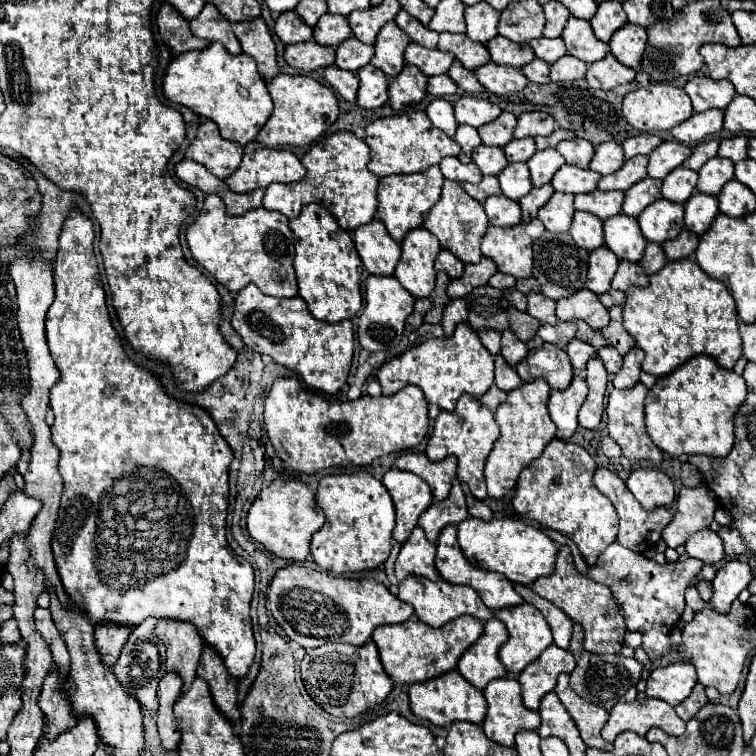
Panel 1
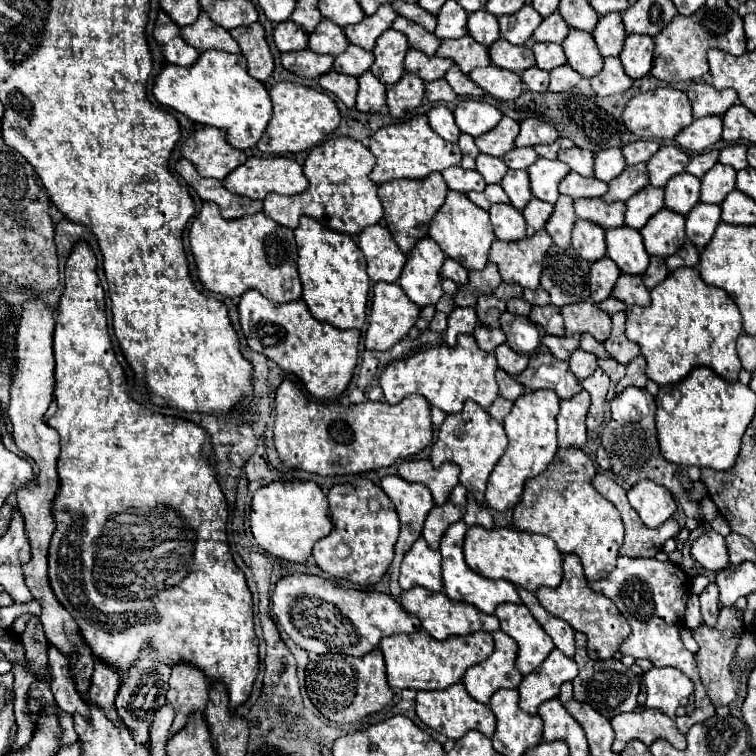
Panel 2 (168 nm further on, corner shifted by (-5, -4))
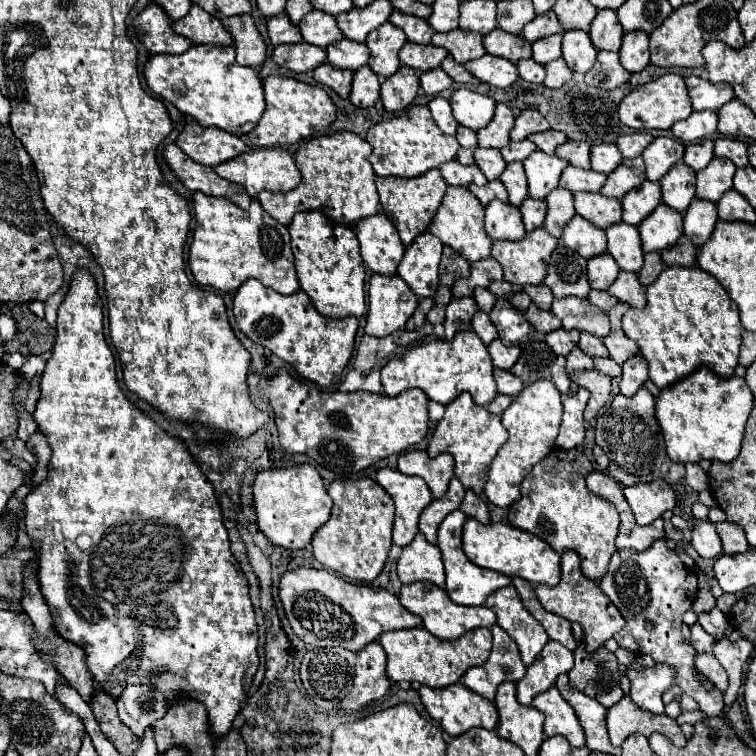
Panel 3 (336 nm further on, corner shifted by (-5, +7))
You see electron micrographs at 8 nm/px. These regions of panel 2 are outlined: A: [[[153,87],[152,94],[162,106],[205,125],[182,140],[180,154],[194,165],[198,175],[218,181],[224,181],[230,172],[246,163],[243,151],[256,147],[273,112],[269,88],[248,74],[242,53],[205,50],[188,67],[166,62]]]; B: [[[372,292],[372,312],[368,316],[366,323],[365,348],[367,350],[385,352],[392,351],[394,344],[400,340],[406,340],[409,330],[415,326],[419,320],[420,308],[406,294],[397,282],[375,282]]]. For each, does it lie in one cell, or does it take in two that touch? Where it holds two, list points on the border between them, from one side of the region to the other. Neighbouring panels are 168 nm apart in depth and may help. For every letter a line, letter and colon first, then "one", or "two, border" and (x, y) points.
A: two, border (205, 126), (213, 125), (218, 127), (223, 132), (225, 139), (242, 151)
B: one

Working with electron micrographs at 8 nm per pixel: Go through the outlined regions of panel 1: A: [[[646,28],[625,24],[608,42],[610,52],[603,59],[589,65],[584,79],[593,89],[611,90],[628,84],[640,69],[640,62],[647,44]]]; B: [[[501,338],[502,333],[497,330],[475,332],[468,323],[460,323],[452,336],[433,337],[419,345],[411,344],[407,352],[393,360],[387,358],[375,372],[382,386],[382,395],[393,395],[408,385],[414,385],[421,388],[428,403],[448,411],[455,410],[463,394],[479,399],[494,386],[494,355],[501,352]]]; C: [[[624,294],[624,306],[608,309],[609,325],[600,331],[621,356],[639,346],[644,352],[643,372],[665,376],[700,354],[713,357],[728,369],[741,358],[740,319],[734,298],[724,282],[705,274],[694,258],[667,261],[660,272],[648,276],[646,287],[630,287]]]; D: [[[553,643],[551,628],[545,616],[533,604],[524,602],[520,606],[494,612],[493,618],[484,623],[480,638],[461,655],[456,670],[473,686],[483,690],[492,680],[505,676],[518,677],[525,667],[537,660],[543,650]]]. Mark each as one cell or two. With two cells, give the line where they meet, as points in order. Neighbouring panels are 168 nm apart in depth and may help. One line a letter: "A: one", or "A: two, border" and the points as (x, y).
A: two, border (610, 50), (619, 61), (636, 71)
B: two, border (478, 332), (477, 335), (480, 341), (494, 354)
C: two, border (622, 307), (623, 327), (634, 339), (636, 345)
D: two, border (493, 615), (506, 627), (508, 637), (500, 646), (497, 655), (509, 675)

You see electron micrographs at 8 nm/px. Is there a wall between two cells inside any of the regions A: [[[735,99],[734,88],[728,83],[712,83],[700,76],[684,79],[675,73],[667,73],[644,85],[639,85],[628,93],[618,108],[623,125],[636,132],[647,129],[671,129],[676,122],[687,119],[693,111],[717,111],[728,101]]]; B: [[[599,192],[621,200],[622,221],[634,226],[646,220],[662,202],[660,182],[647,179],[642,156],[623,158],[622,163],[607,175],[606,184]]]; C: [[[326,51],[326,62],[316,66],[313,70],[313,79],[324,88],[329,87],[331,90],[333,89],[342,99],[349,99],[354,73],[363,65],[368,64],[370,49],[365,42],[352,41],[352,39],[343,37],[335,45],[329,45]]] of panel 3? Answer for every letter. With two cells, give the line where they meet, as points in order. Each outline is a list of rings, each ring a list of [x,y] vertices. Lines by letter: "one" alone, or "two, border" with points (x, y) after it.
A: two, border (685, 79), (685, 88), (693, 110)
B: two, border (646, 180), (632, 188), (620, 199)
C: two, border (326, 62), (339, 68), (349, 68), (354, 72)

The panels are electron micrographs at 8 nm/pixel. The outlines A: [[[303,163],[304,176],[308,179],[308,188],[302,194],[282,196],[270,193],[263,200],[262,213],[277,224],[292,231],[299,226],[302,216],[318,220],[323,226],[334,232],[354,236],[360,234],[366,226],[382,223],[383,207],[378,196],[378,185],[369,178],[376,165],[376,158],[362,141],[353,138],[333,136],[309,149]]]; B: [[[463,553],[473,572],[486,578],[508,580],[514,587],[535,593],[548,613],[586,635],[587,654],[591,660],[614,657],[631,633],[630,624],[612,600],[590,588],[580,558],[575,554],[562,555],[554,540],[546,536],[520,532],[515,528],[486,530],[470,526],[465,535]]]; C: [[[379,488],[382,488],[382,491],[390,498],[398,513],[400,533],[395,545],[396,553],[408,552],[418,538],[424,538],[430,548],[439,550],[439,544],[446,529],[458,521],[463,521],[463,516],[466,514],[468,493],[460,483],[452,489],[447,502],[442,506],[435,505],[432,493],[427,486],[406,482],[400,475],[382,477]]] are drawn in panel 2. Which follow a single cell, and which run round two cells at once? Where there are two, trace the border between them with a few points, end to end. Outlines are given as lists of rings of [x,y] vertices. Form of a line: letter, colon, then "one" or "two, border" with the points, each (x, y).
A: one
B: two, border (563, 555), (562, 577), (559, 583), (553, 588), (542, 586), (535, 593)
C: two, border (435, 505), (429, 510), (423, 521), (420, 532), (421, 537)

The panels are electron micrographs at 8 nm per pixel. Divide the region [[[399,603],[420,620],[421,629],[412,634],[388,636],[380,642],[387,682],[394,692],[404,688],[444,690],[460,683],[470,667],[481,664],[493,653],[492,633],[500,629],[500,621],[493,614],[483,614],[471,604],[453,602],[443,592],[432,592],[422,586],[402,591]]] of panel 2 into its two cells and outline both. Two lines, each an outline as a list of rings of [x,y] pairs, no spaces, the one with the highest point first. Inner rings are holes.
[[[422,586],[402,591],[399,603],[408,614],[420,620],[421,629],[428,632],[435,640],[443,641],[451,636],[468,636],[480,631],[492,634],[500,629],[500,621],[493,614],[483,614],[471,604],[453,602],[443,592],[432,592]]]
[[[420,629],[412,634],[397,634],[381,640],[378,647],[384,657],[387,682],[394,692],[404,688],[417,691],[444,690],[463,680],[465,672],[493,653],[494,639],[489,632],[474,632],[468,636],[451,636],[447,640],[435,640]]]

